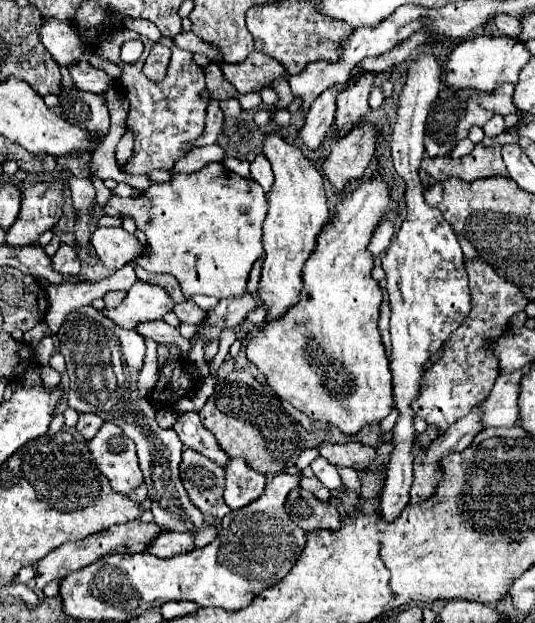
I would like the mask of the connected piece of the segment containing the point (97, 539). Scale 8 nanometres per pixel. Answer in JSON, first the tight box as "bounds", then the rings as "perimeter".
{"bounds":[35,520,162,588],"perimeter":[[[138,520],[134,522],[126,522],[126,524],[120,524],[120,526],[112,526],[110,530],[104,530],[100,534],[92,534],[84,540],[78,540],[78,542],[66,542],[62,544],[60,548],[52,550],[52,554],[48,554],[46,558],[42,558],[38,562],[38,567],[35,570],[36,587],[44,588],[48,582],[52,580],[60,580],[60,578],[66,578],[68,574],[88,566],[90,562],[96,562],[108,554],[136,554],[136,552],[144,552],[144,548],[150,544],[150,540],[160,532],[162,528],[158,524],[142,524]]]}

